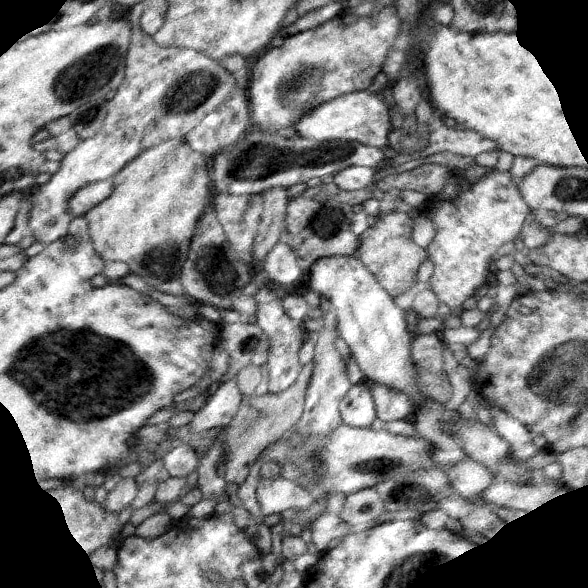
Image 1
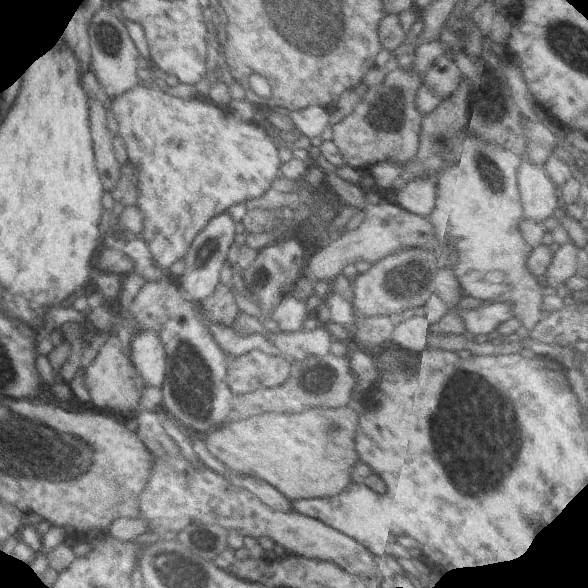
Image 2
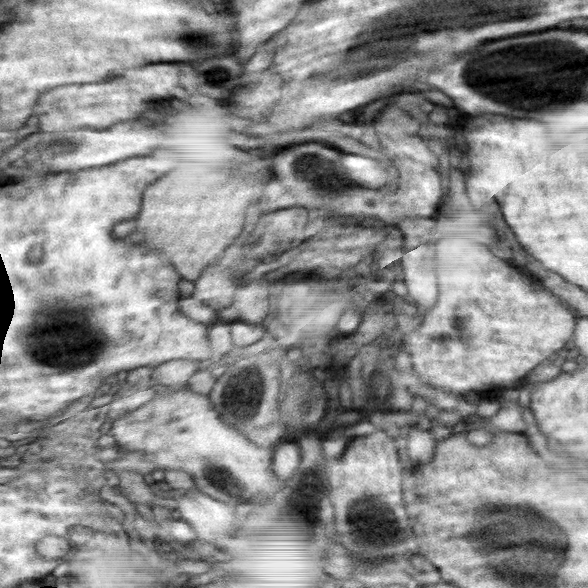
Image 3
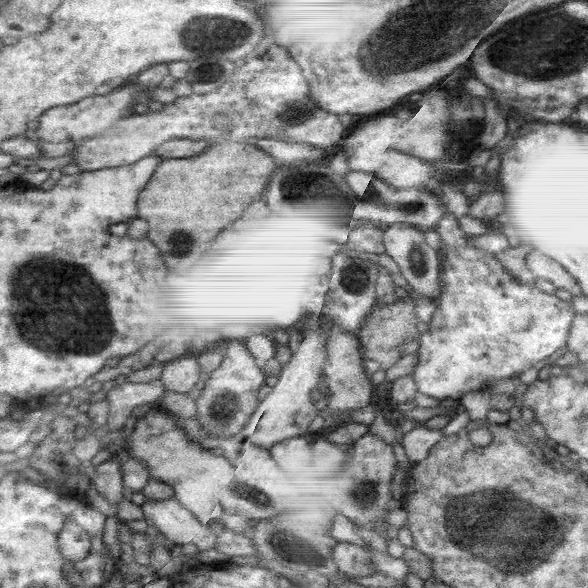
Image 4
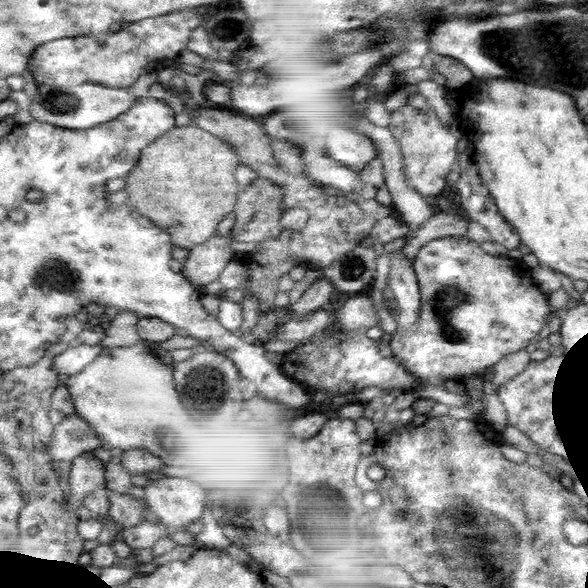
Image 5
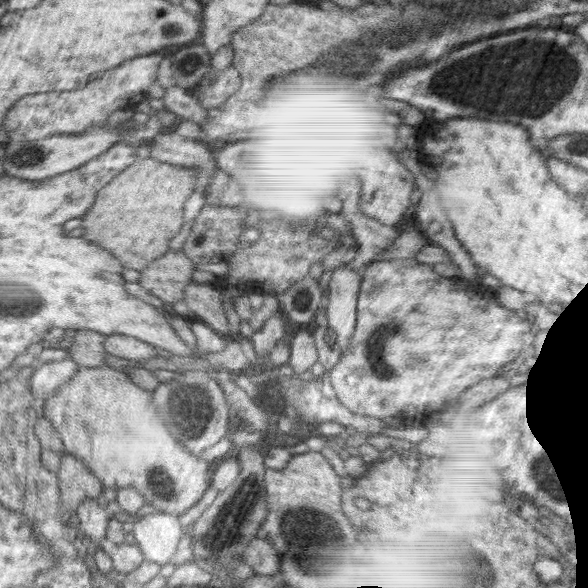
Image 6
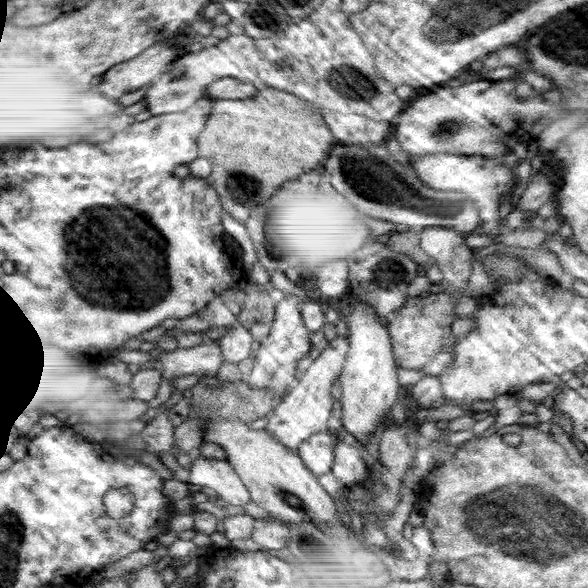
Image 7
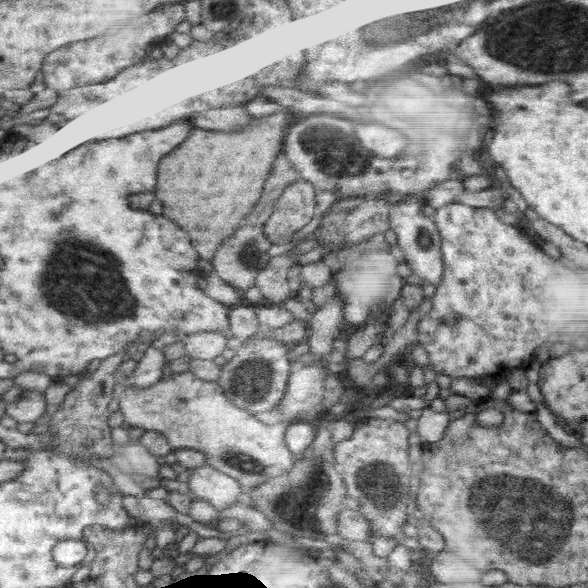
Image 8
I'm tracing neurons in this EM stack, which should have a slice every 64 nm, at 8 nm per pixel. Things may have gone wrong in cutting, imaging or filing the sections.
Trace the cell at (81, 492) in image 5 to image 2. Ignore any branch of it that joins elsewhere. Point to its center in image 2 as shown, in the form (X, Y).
(561, 269)

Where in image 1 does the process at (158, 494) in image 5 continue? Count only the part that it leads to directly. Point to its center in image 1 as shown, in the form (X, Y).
(277, 494)

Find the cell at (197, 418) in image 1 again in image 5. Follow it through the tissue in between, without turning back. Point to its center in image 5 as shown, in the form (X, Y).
(74, 361)

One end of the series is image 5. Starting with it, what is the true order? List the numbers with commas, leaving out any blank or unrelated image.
5, 6, 3, 8, 2, 4, 7, 1

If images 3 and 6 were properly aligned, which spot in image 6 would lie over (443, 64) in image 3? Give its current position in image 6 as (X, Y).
(411, 78)

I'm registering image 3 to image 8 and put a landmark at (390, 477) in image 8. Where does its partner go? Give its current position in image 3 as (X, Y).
(385, 510)

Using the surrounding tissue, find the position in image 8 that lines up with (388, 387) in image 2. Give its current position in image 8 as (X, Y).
(194, 292)

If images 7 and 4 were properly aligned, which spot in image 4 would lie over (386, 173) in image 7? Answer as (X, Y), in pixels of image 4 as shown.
(330, 193)

